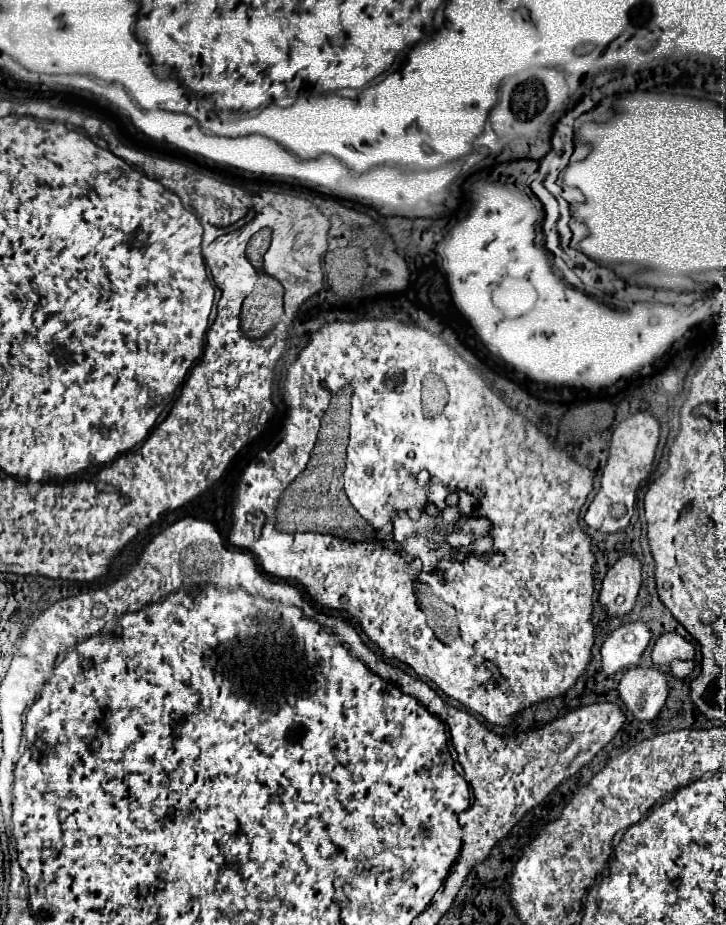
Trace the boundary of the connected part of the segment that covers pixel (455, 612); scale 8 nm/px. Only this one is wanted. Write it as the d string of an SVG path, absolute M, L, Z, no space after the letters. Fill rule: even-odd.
M359 320L359 322L335 322L335 324L327 324L323 326L317 334L311 336L309 344L303 348L303 352L299 354L299 358L295 360L295 364L289 368L289 376L287 376L287 382L285 382L285 400L287 404L293 404L293 408L289 408L289 416L285 420L285 436L283 440L277 444L277 448L273 448L267 456L267 460L261 460L261 462L255 462L255 464L249 464L239 480L239 488L237 488L237 504L233 508L233 528L231 528L231 534L229 534L229 540L231 544L239 546L239 548L247 548L249 552L253 552L263 570L277 576L277 578L283 578L283 580L295 580L295 582L301 582L307 592L315 598L315 602L323 608L343 608L347 610L351 616L355 616L361 624L361 628L365 630L365 634L383 650L385 656L395 656L397 660L409 664L417 674L421 676L427 676L429 680L433 680L447 696L459 700L461 704L465 704L469 710L481 714L483 718L487 718L491 724L509 724L511 722L511 716L517 714L519 710L539 702L539 700L547 700L547 698L553 698L553 696L559 696L559 694L565 694L573 684L575 680L583 674L583 670L587 668L589 664L589 658L591 658L591 646L593 646L593 624L591 624L591 614L593 614L593 552L591 552L591 540L589 536L581 530L579 526L579 510L581 506L585 504L589 492L593 490L593 482L591 482L591 472L573 462L571 456L565 452L565 450L559 450L555 448L529 420L525 420L521 414L515 414L515 410L511 410L483 380L481 376L457 354L453 352L441 338L433 336L431 332L427 330L421 330L421 328L413 328L413 326L405 326L401 322L395 322L395 320ZM431 380L439 380L439 384L435 384L435 388L431 386ZM349 386L353 390L351 394L351 416L349 416L349 444L347 444L347 466L344 470L344 485L343 490L347 494L347 498L350 503L355 506L355 509L359 512L367 522L371 522L376 529L384 530L384 533L388 534L382 541L381 548L377 548L377 544L367 544L367 542L353 542L353 540L347 540L344 538L335 538L329 534L319 534L313 532L281 532L281 530L275 530L275 508L277 508L277 500L279 500L279 494L295 480L295 476L299 476L303 470L305 470L305 464L309 462L309 454L317 442L317 436L319 436L319 424L321 424L321 418L323 414L327 412L327 406L331 402L331 398L337 394L337 390ZM425 408L435 408L435 420L425 420L424 417L429 417L425 414ZM421 470L427 470L431 474L431 482L433 484L443 484L449 488L451 494L457 494L459 490L463 490L459 493L459 503L456 506L447 506L443 509L442 514L438 517L428 516L429 512L435 504L429 502L429 490L425 486L421 486L417 482L417 474ZM379 474L385 474L385 482L379 480ZM257 510L261 510L263 514L269 512L269 516L265 518L265 526L261 530L261 534L253 534L253 524L247 520L251 514L257 514ZM445 523L460 523L459 531L463 534L459 534L455 528L449 528L449 530L443 530L449 534L449 542L455 546L455 548L465 548L465 544L471 544L471 536L465 536L469 533L473 535L473 543L470 545L470 549L474 549L477 552L467 552L467 554L461 554L457 556L459 560L455 560L455 556L444 556L445 547L450 547L447 536L436 534L436 541L438 547L429 551L427 541L424 538L409 538L405 540L405 536L411 535L413 532L418 531L421 528L428 529L432 532L442 530L445 528ZM393 542L399 544L399 555L392 552ZM427 582L431 584L432 591L438 591L438 596L441 597L437 600L437 604L433 606L433 610L421 610L419 608L419 602L417 602L417 596L414 592L414 583Z

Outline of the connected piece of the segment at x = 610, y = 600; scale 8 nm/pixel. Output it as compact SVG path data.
M623 556L603 578L599 604L609 616L625 616L633 610L641 588L641 564L633 556Z

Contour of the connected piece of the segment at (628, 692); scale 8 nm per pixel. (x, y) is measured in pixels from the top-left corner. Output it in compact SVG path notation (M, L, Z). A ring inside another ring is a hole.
M629 668L617 690L635 718L651 722L665 706L667 678L657 668Z

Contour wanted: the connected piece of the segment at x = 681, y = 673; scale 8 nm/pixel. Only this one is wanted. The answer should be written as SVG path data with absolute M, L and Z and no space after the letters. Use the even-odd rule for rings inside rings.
M673 660L671 664L669 664L669 668L671 668L671 674L675 676L675 678L679 678L679 680L683 680L683 678L687 678L689 674L691 674L691 670L693 670L693 662L689 660Z

